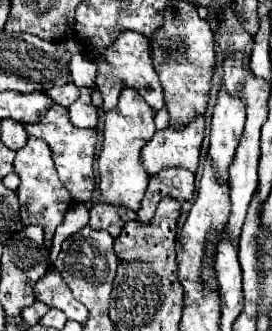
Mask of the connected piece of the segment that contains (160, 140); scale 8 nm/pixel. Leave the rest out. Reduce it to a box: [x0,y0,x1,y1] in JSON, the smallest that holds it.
[142,115,204,175]

